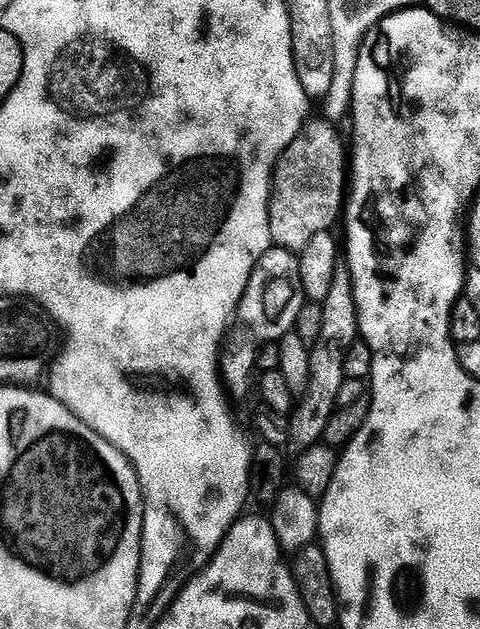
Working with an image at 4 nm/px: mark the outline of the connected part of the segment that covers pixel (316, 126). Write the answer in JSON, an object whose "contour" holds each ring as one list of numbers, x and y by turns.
{"contour":[[318,117,307,122,301,134,274,166,270,193,270,237,273,246,302,253,317,235,339,222,348,195,348,151,342,148,339,128]]}

